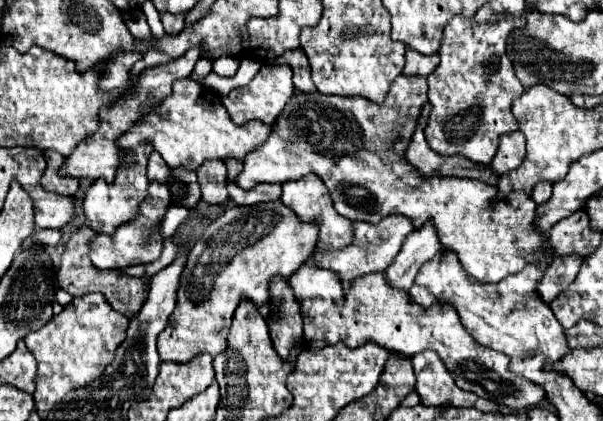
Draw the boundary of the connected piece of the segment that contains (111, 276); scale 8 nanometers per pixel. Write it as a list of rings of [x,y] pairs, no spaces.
[[[89,226],[79,228],[65,244],[65,252],[61,258],[61,266],[57,272],[57,282],[59,288],[63,288],[65,292],[69,292],[71,296],[85,296],[89,292],[101,292],[105,294],[105,298],[109,300],[109,304],[113,306],[113,310],[123,312],[123,314],[137,314],[145,302],[147,296],[147,286],[143,284],[141,278],[129,278],[121,272],[115,270],[97,270],[89,258],[89,250],[91,250],[91,242],[95,238],[95,230]]]

